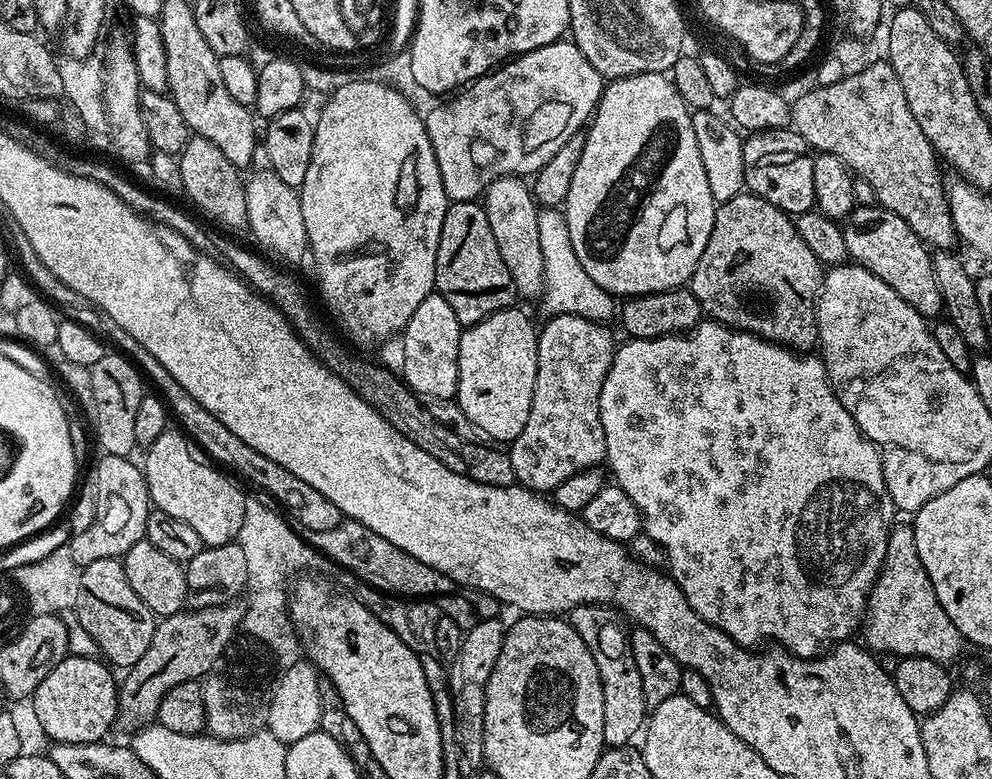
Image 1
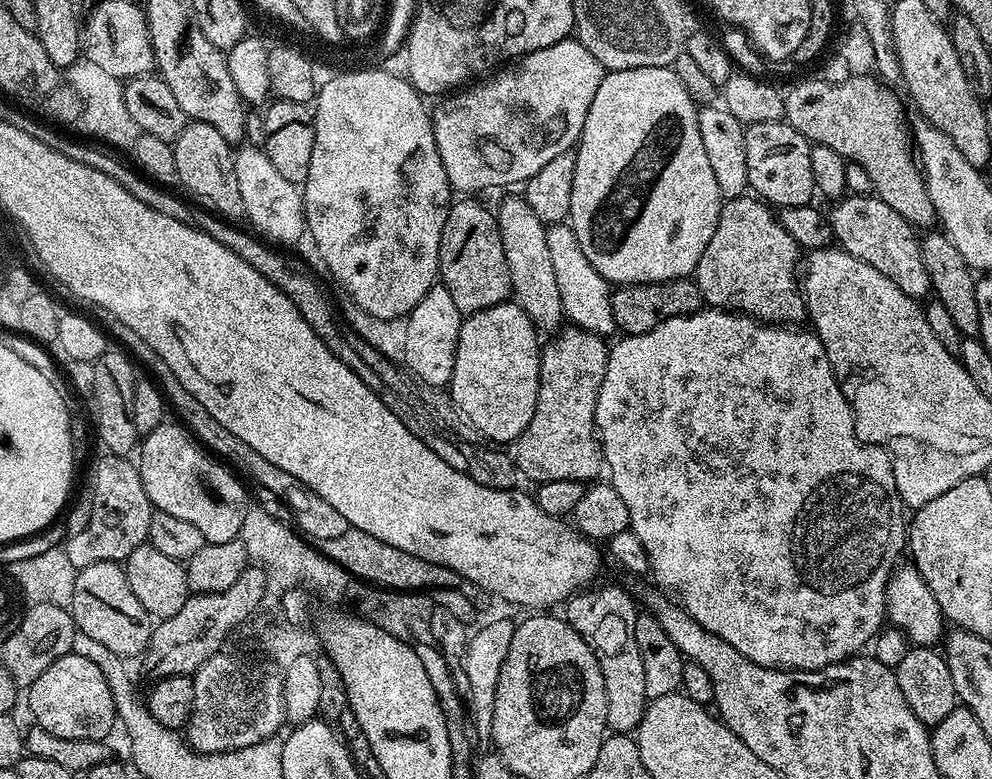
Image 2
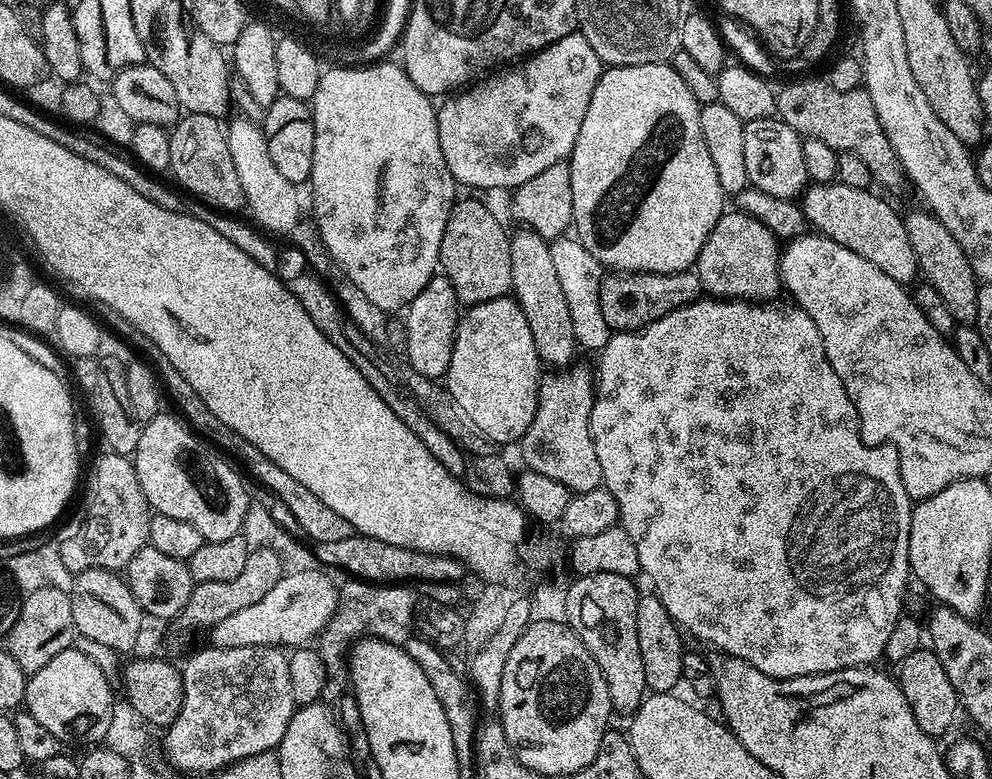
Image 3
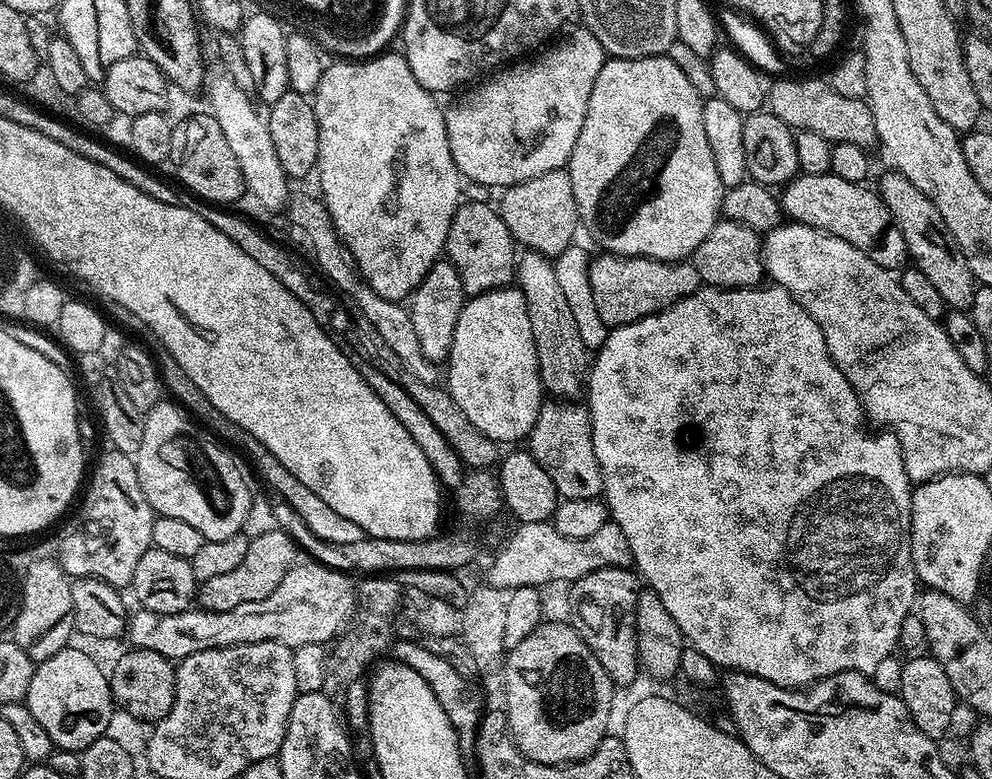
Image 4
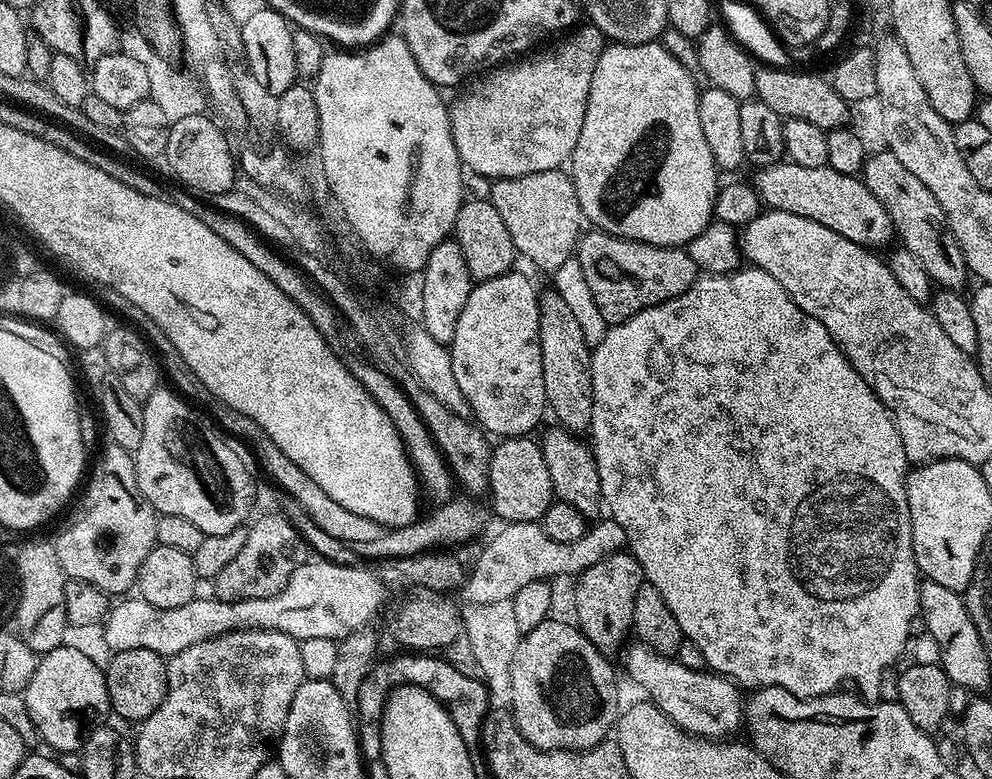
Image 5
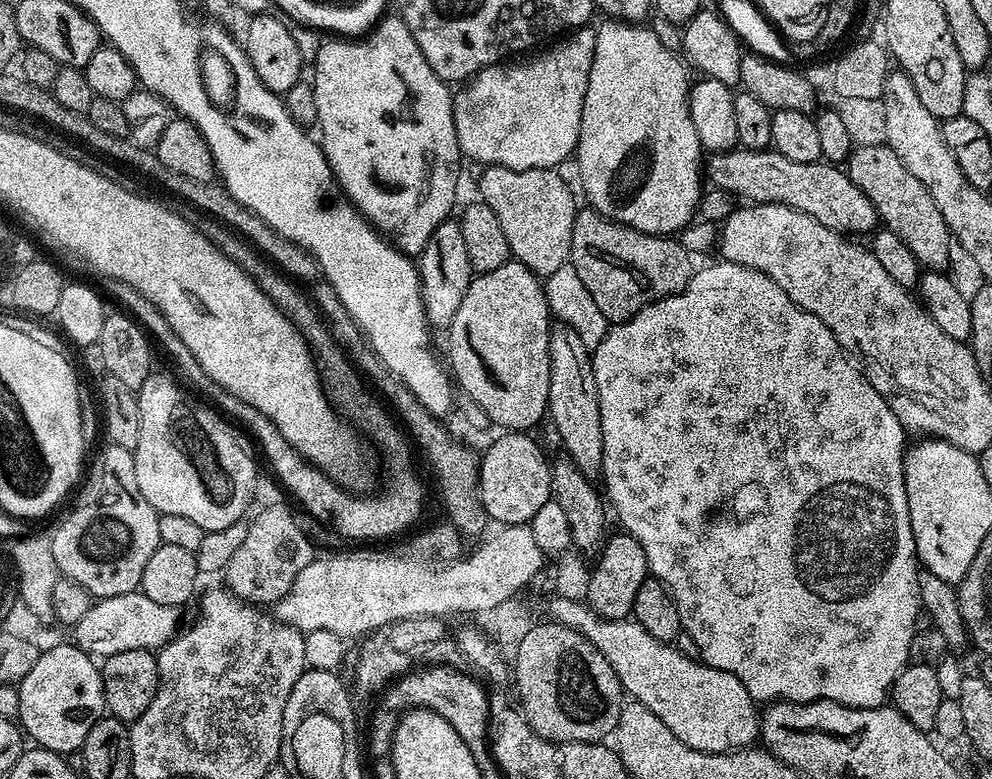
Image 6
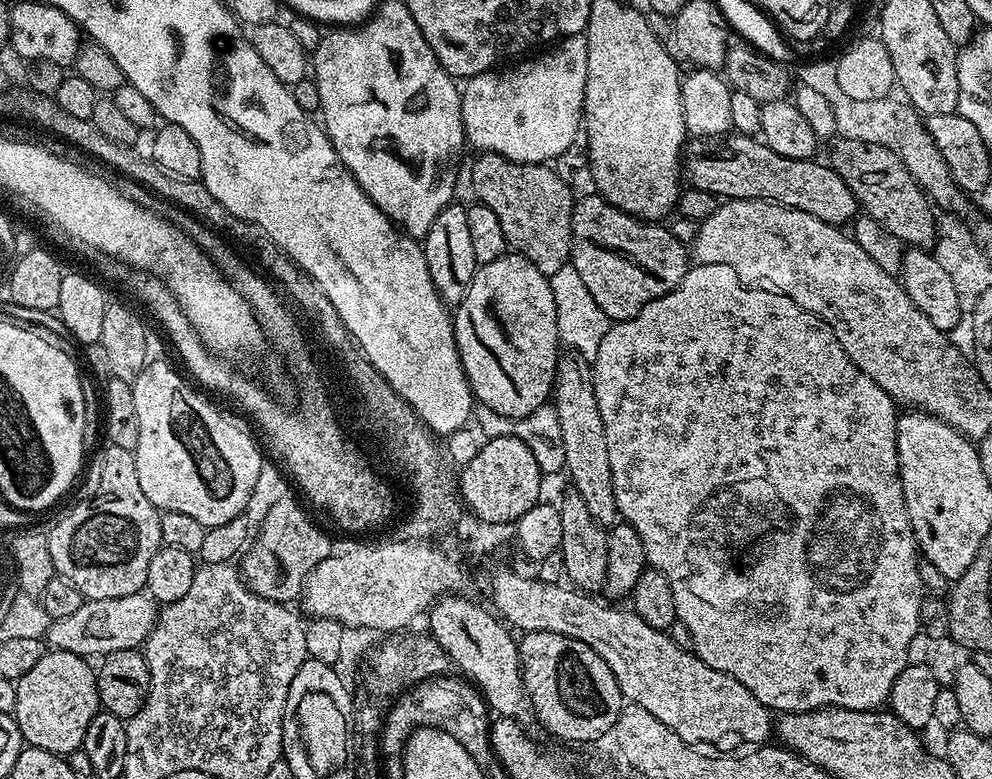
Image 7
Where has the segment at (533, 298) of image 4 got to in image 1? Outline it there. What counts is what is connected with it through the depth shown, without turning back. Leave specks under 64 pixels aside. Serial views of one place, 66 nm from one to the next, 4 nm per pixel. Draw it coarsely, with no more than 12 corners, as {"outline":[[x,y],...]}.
{"outline":[[519,175],[482,203],[517,297],[544,290],[541,209]]}

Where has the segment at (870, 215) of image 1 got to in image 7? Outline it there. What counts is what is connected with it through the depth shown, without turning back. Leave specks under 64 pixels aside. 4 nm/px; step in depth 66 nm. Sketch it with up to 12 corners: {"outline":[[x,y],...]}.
{"outline":[[756,136],[693,139],[682,172],[724,200],[770,200],[827,224],[858,215],[819,159]]}

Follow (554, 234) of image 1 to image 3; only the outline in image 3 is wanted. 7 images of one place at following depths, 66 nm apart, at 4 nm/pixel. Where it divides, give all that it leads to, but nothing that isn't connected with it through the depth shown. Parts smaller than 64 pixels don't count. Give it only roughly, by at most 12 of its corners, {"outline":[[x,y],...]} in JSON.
{"outline":[[575,235],[557,236],[550,259],[581,349],[613,336],[602,318],[602,265]]}

